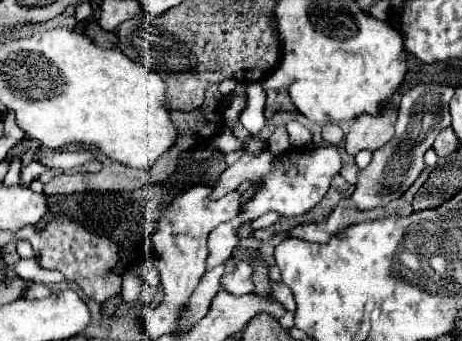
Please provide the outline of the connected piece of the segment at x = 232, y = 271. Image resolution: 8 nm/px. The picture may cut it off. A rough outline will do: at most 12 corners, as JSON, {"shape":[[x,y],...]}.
{"shape":[[230,257],[220,285],[232,295],[254,291],[252,267]]}

